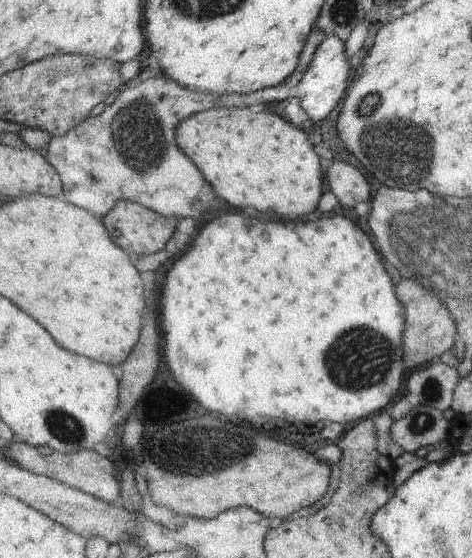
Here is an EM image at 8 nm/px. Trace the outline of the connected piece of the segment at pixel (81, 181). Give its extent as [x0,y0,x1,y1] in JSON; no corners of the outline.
[43,28,324,220]

